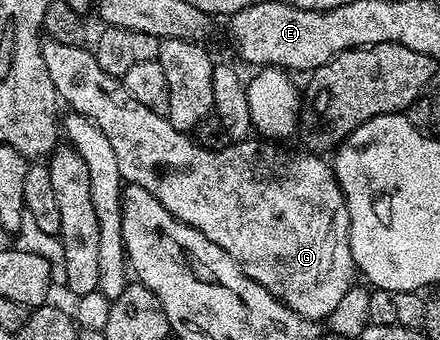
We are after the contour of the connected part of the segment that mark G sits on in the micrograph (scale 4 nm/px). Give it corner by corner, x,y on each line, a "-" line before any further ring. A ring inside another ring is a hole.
44,39
41,40
40,50
42,59
50,71
50,79
54,82
57,98
61,102
68,101
67,108
71,112
86,115
86,119
90,119
90,123
101,128
102,135
106,135
106,139
114,151
114,156
118,158
120,176
127,184
146,187
146,191
150,191
150,195
154,195
154,199
158,199
158,203
162,203
162,207
166,207
166,211
170,211
170,215
174,215
182,223
202,231
202,235
206,235
206,239
218,243
218,247
222,247
222,251
226,251
226,255
230,255
230,259
234,259
238,263
238,267
245,275
254,279
254,283
266,287
266,291
270,291
270,295
274,295
283,305
290,307
290,311
302,315
308,321
317,323
323,322
323,317
324,320
331,318
334,307
338,307
338,303
342,303
343,297
346,296
346,291
350,291
354,287
355,281
352,280
358,277
358,270
350,247
348,204
344,201
344,192
340,190
335,168
329,162
327,165
324,162
327,160
323,156
311,151
299,153
296,149
283,149
280,143
273,143
268,139
237,141
229,143
225,149
204,149
187,132
172,126
167,117
150,111
150,107
146,107
143,103
138,103
138,99
134,99
134,95
130,95
130,91
126,91
121,78
111,77
106,71
102,71
102,67
98,67
98,59
91,48

